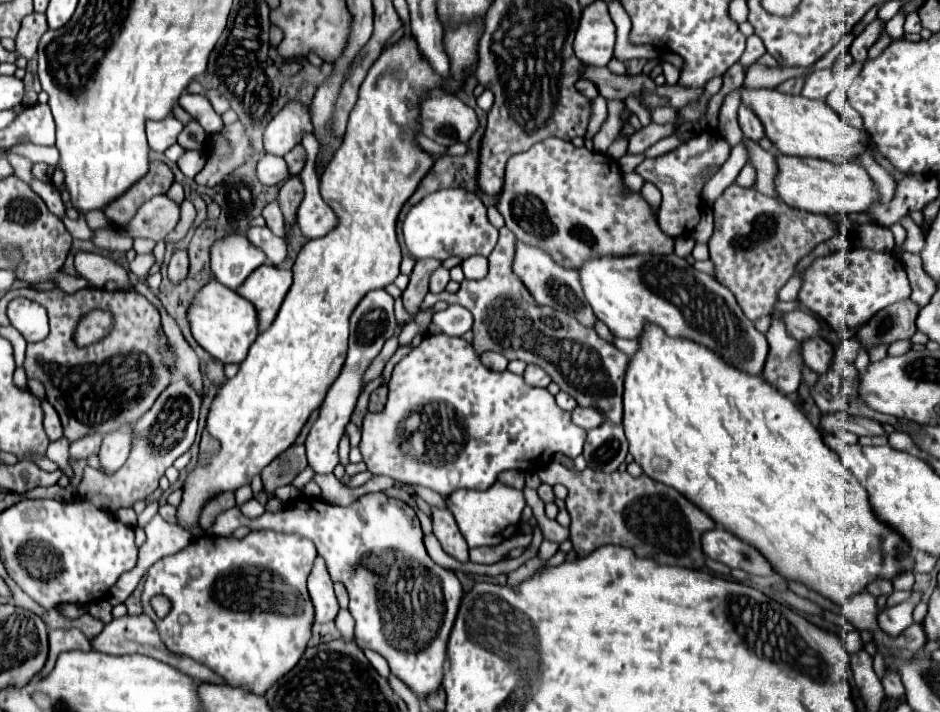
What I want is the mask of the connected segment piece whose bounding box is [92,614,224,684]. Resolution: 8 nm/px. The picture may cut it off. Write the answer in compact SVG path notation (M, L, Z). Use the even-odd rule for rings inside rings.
M146 614L142 616L124 616L124 618L114 618L110 624L104 626L104 630L92 640L92 646L100 652L106 654L144 654L144 656L152 656L160 662L166 662L174 668L178 668L180 672L188 674L190 678L196 678L200 682L208 682L208 684L224 684L224 678L216 676L210 668L204 668L204 664L188 658L188 656L180 656L180 654L172 654L164 642L160 640L160 634L156 630L156 624L152 622L152 618L148 618Z

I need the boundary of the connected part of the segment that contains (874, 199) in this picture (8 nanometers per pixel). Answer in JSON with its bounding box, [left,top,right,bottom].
[776,156,880,214]

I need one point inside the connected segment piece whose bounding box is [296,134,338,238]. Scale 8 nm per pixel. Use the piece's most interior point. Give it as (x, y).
(315, 218)

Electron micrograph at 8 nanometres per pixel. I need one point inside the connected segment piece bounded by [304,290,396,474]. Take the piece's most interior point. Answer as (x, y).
(372, 323)

